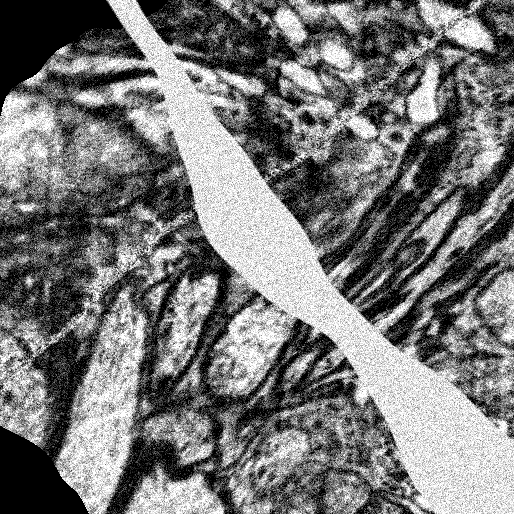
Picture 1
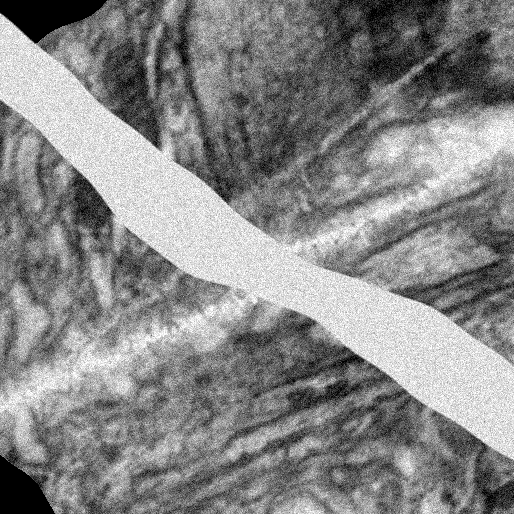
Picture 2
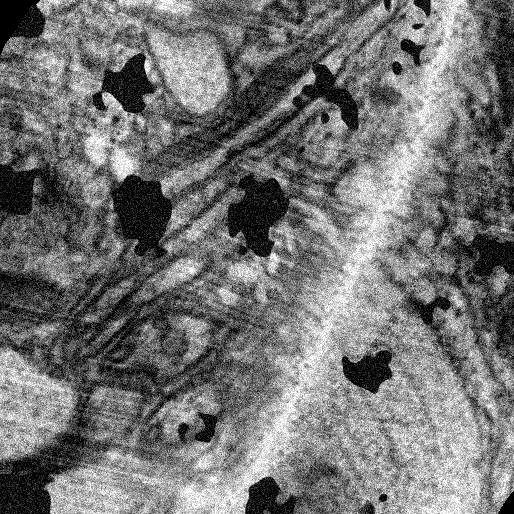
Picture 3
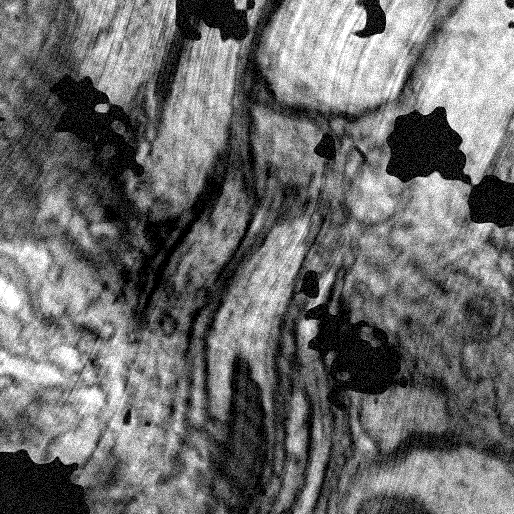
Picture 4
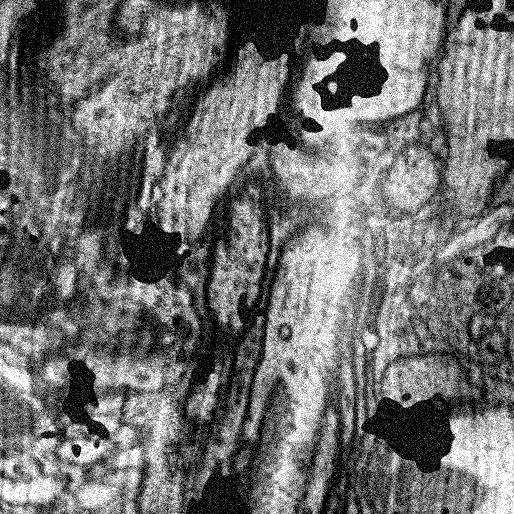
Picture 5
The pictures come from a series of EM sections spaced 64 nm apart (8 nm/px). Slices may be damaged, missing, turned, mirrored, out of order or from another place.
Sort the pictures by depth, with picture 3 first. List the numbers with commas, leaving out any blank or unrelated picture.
3, 2, 1, 5, 4

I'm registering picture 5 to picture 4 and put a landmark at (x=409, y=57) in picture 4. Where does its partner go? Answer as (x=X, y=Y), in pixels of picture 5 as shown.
(x=425, y=71)

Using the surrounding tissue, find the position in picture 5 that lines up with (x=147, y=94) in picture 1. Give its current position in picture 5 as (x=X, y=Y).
(x=8, y=349)

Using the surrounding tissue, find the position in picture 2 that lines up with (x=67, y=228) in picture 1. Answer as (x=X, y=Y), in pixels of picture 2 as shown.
(x=286, y=74)

